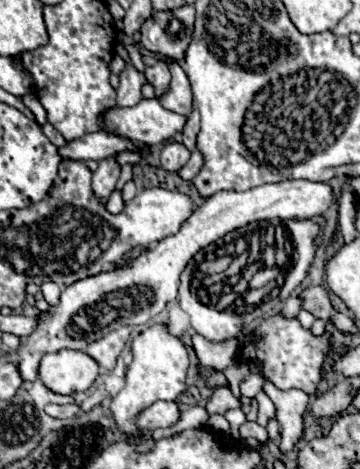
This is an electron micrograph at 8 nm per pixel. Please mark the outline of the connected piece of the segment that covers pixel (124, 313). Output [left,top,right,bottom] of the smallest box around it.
[18,180,332,382]

